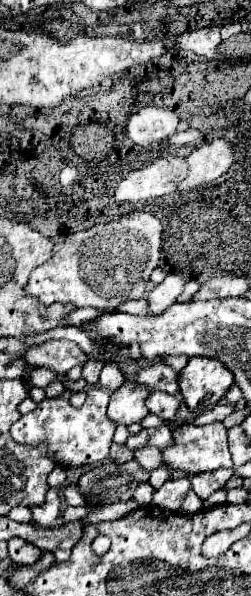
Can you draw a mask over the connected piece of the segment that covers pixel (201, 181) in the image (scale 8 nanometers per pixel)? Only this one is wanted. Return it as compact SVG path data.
M224 138L212 140L195 149L186 160L188 176L178 185L179 191L216 183L234 162L234 144Z

